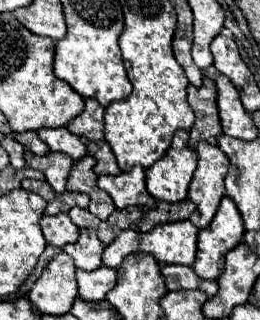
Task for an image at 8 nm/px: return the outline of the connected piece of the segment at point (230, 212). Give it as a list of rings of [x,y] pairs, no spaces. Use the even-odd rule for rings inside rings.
[[[223,197],[213,223],[199,231],[195,273],[201,279],[217,279],[225,267],[225,255],[243,241],[243,221],[229,197]]]

